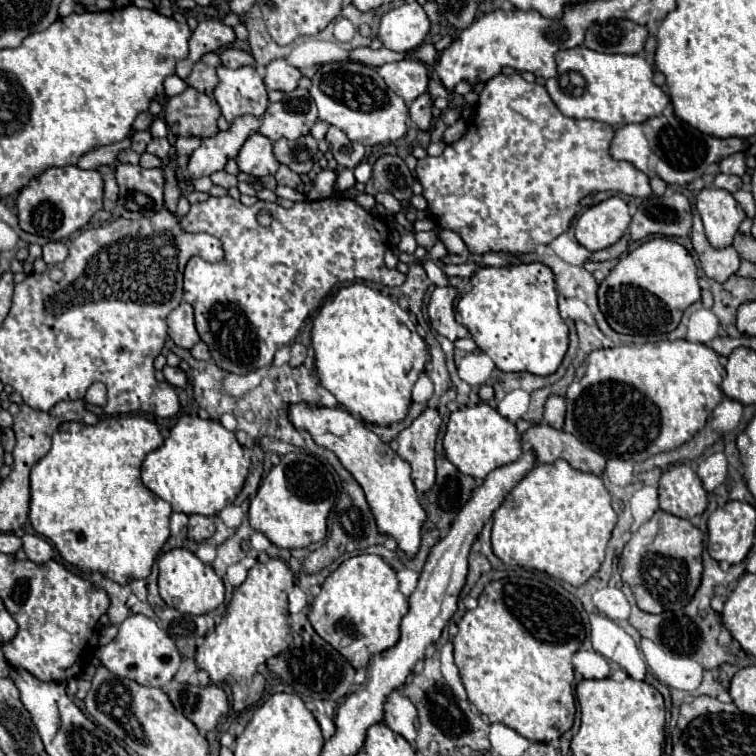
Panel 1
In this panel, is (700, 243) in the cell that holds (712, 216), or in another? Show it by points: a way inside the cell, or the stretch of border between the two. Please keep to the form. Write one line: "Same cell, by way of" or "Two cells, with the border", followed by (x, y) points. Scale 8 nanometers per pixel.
Two cells, with the border (693, 202), (702, 218), (705, 234), (710, 245), (716, 247), (716, 249), (723, 249), (732, 244)

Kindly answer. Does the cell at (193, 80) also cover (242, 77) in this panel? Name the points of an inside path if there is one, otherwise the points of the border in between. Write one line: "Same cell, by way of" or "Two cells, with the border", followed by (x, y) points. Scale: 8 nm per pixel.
Two cells, with the border (213, 96), (214, 89), (216, 88), (216, 85), (218, 85), (219, 81), (217, 70), (221, 66)

